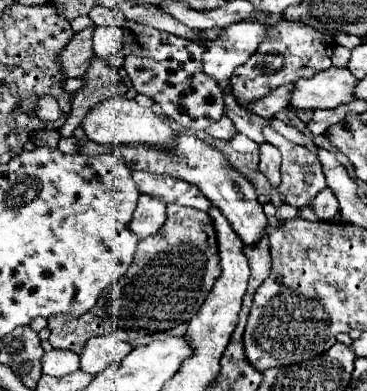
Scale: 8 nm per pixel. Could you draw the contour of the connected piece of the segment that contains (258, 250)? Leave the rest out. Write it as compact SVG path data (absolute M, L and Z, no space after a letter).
M264 230L262 238L260 238L256 244L252 244L252 246L246 244L246 246L244 246L244 254L246 254L248 266L250 266L250 270L252 270L250 284L248 284L248 292L246 292L244 298L252 298L254 292L256 292L256 288L258 288L258 286L268 278L268 274L270 274L270 264L272 264L272 260L270 260L270 252L268 252L268 234L266 234L266 230Z

